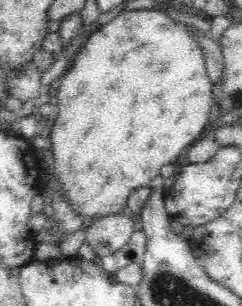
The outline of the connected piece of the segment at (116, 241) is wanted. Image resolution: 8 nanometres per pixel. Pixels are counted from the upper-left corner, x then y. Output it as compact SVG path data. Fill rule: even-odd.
M123 213L93 220L85 229L85 242L99 256L107 256L121 249L136 233L134 224Z

